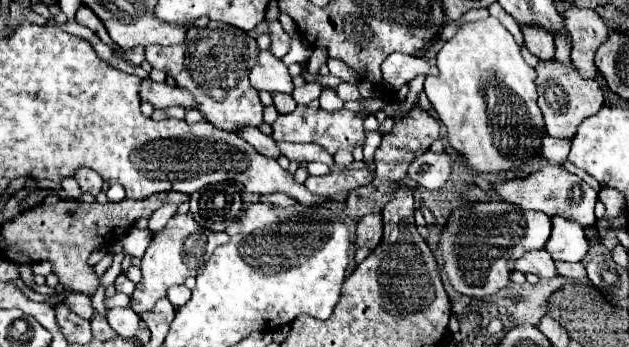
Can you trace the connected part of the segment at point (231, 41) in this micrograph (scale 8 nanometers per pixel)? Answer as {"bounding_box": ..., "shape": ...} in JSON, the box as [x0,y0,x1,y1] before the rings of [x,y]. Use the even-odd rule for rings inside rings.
{"bounding_box":[147,24,263,132],"shape":[[[219,24],[219,30],[191,28],[187,40],[179,46],[147,46],[147,60],[153,68],[163,70],[167,76],[173,76],[179,88],[189,90],[195,96],[197,108],[207,122],[215,124],[225,132],[239,132],[239,128],[263,124],[263,104],[259,92],[249,84],[249,72],[255,66],[259,48],[255,38],[247,32]]]}

